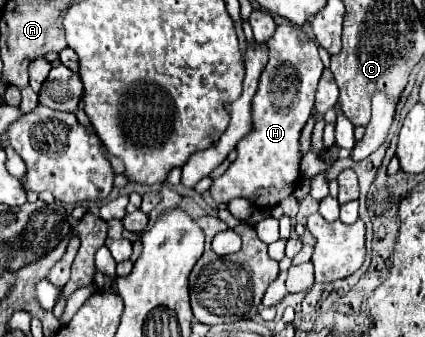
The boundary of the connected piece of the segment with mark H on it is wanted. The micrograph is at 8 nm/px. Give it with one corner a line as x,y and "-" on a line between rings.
277,26
267,46
269,62
253,98
253,132
239,140
237,160
211,186
211,196
219,204
243,196
259,208
271,208
293,192
299,178
299,136
315,106
315,92
325,66
317,54
317,44
297,26

